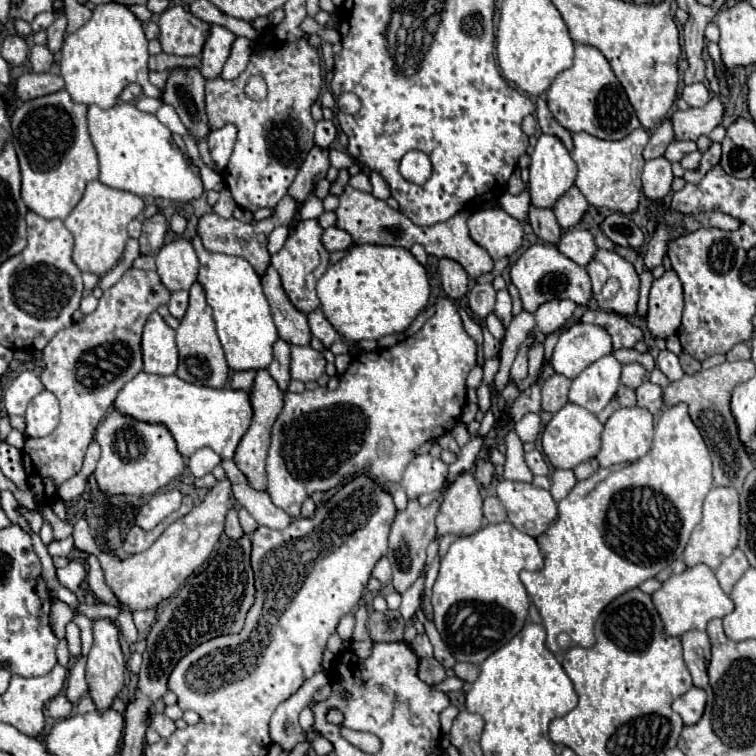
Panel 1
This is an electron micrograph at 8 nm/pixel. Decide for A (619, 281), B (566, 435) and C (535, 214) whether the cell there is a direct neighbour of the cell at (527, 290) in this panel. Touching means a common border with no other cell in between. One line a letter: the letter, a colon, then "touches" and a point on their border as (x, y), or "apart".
A: touches (590, 280)
B: apart
C: touches (548, 243)

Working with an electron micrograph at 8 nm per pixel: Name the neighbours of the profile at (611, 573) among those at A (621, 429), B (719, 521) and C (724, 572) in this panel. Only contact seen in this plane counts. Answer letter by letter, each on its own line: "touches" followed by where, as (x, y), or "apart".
A: touches (649, 449)
B: touches (696, 524)
C: apart

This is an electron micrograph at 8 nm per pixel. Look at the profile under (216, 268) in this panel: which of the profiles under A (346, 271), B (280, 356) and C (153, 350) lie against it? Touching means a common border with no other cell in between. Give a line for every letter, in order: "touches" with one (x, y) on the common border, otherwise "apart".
A: apart
B: touches (272, 353)
C: apart

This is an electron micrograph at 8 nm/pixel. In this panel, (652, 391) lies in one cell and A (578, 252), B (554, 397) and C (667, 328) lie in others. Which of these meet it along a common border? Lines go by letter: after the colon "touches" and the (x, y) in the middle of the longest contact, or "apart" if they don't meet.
A: apart
B: apart
C: apart

